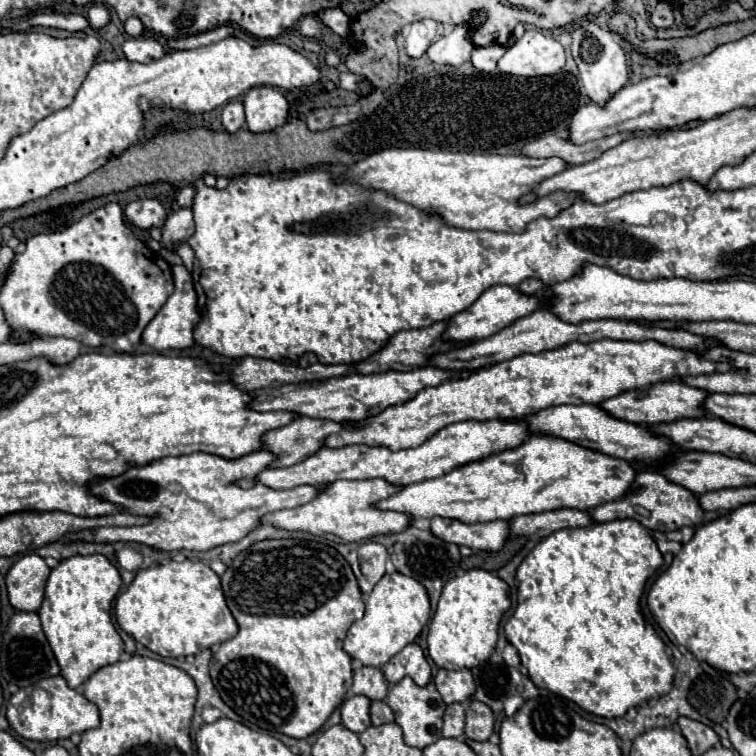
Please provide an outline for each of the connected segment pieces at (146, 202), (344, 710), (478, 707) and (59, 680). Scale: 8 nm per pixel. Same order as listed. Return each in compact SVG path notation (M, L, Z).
M139 199L139 201L131 201L125 207L125 219L139 229L163 227L167 219L167 211L159 203L159 199Z
M353 695L349 697L343 705L341 705L341 723L353 731L353 733L361 733L371 725L369 719L369 705L371 701L367 701L367 697L363 695Z
M471 701L467 707L467 721L465 721L465 737L471 741L487 741L493 733L493 713L481 701Z
M61 675L47 677L35 685L29 685L27 689L19 689L7 703L7 721L11 729L17 735L33 741L67 739L73 733L83 733L97 727L97 719L97 707L75 689L69 689Z

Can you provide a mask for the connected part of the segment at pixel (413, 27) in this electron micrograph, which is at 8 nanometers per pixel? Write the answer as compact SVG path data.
M423 19L423 21L415 21L411 23L403 37L405 37L405 43L403 43L403 49L405 53L411 57L411 59L419 59L425 55L427 47L431 45L431 41L435 39L437 35L437 23L431 21L431 19Z

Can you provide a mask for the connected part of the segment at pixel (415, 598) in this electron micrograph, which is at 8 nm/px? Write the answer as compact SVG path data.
M401 573L385 575L369 593L363 619L355 621L347 631L343 651L349 653L353 659L359 659L363 665L381 667L405 645L415 641L415 637L421 633L429 617L431 617L429 597L423 585L419 585L419 581Z

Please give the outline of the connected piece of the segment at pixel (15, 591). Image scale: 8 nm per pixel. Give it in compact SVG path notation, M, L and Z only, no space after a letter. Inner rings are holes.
M23 555L5 577L9 603L17 611L37 611L43 601L47 577L49 567L39 555Z

